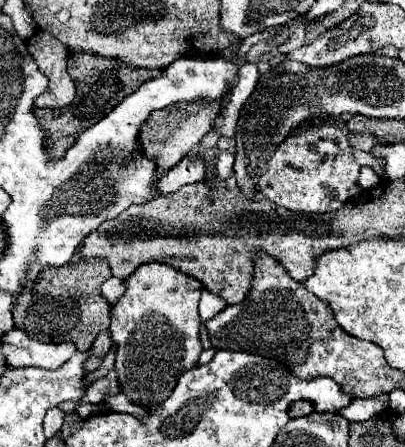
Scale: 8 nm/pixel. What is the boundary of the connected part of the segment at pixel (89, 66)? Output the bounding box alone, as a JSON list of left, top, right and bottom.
[34,51,144,159]

